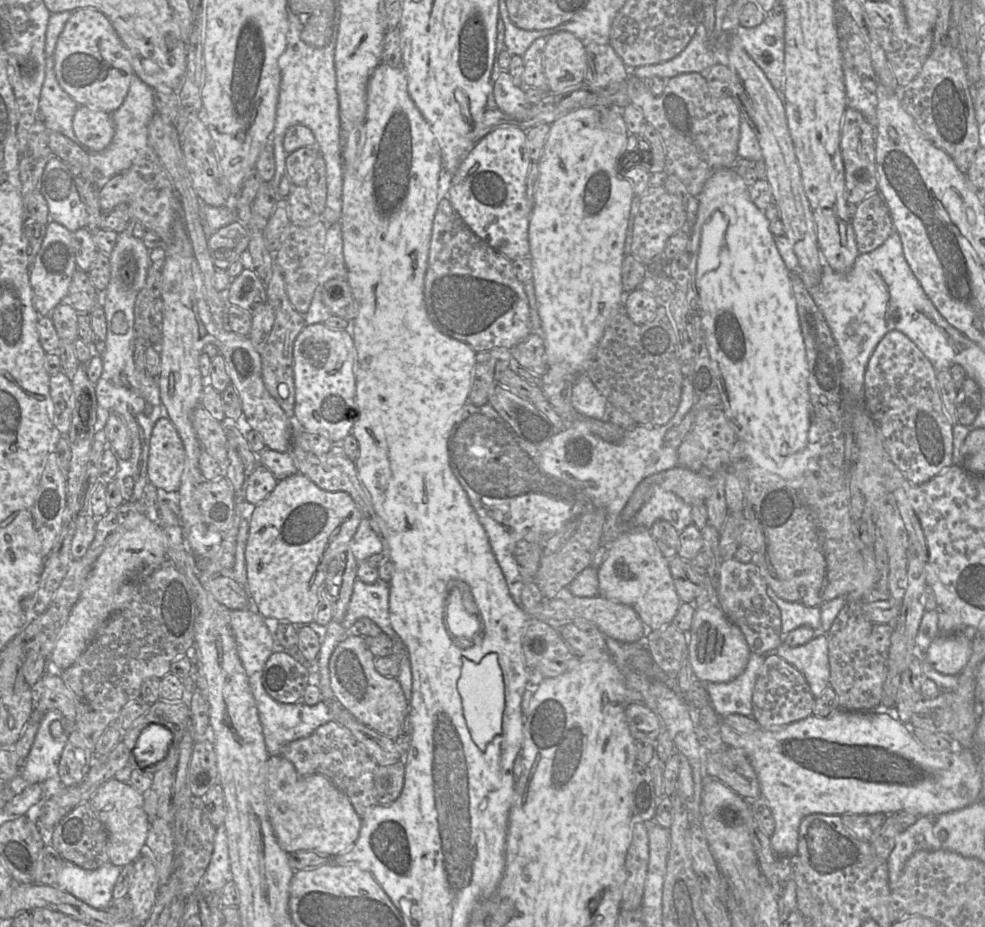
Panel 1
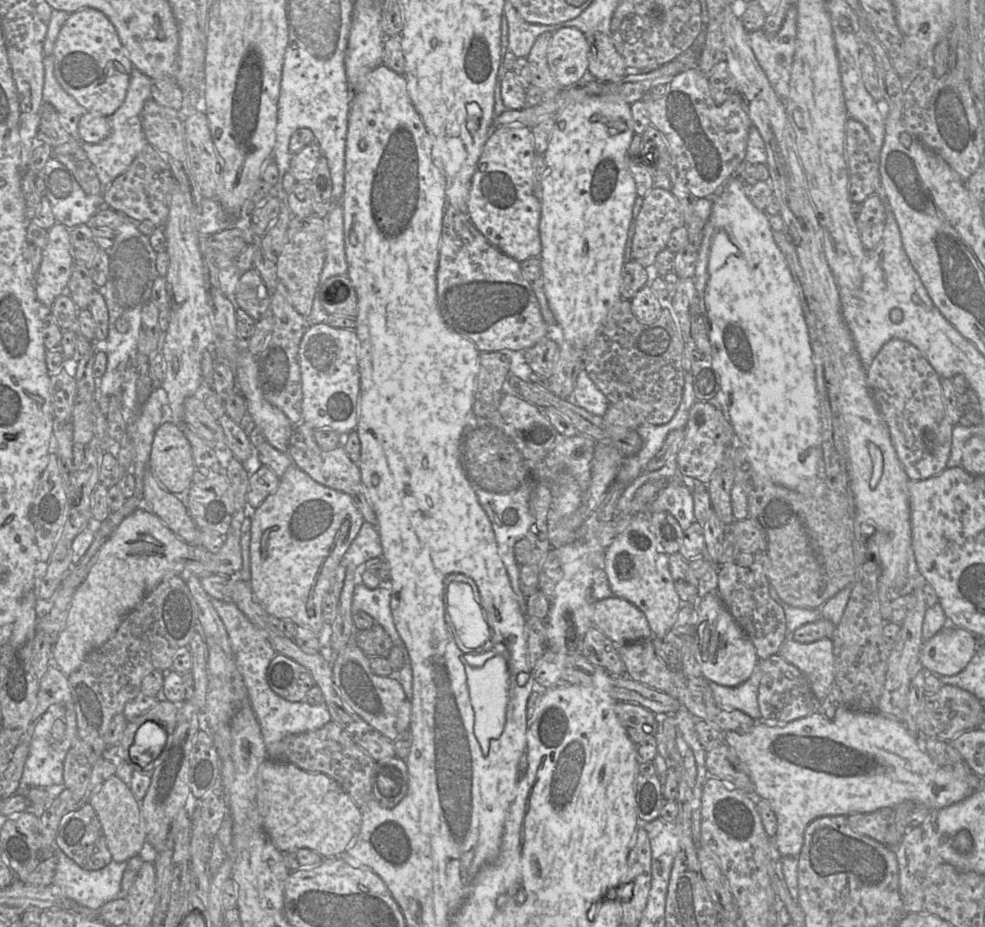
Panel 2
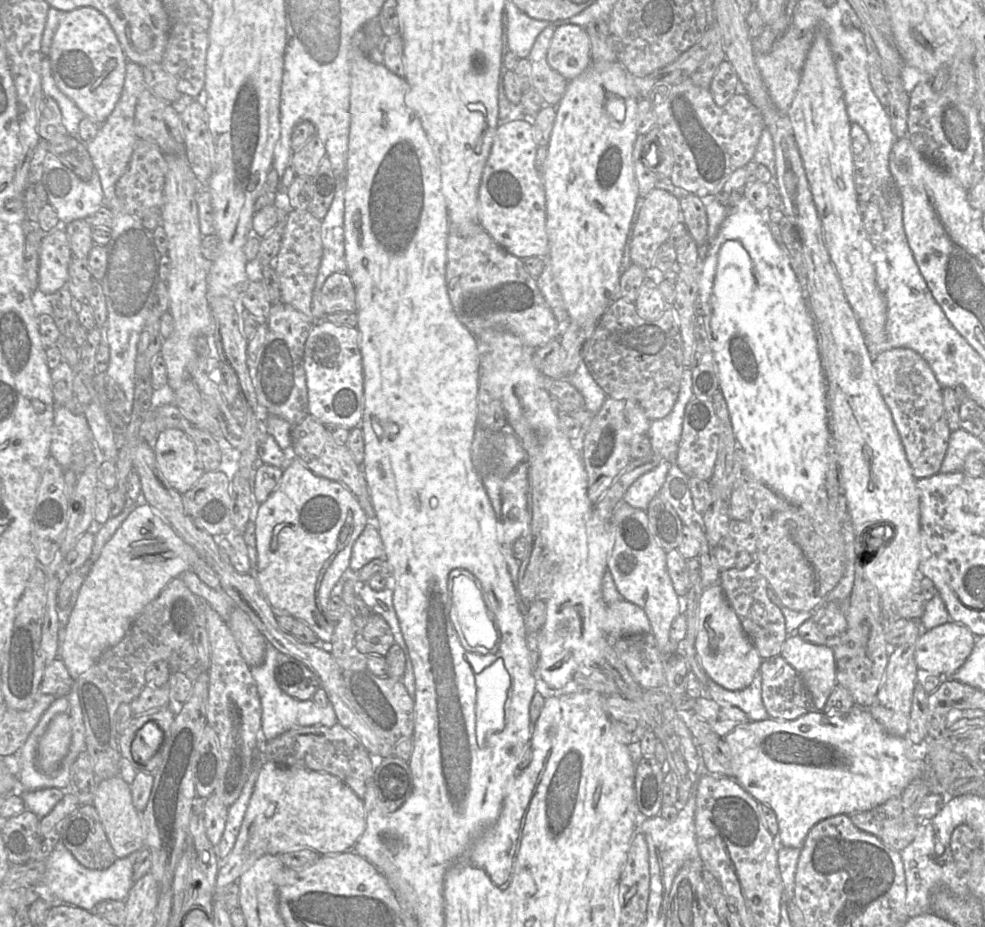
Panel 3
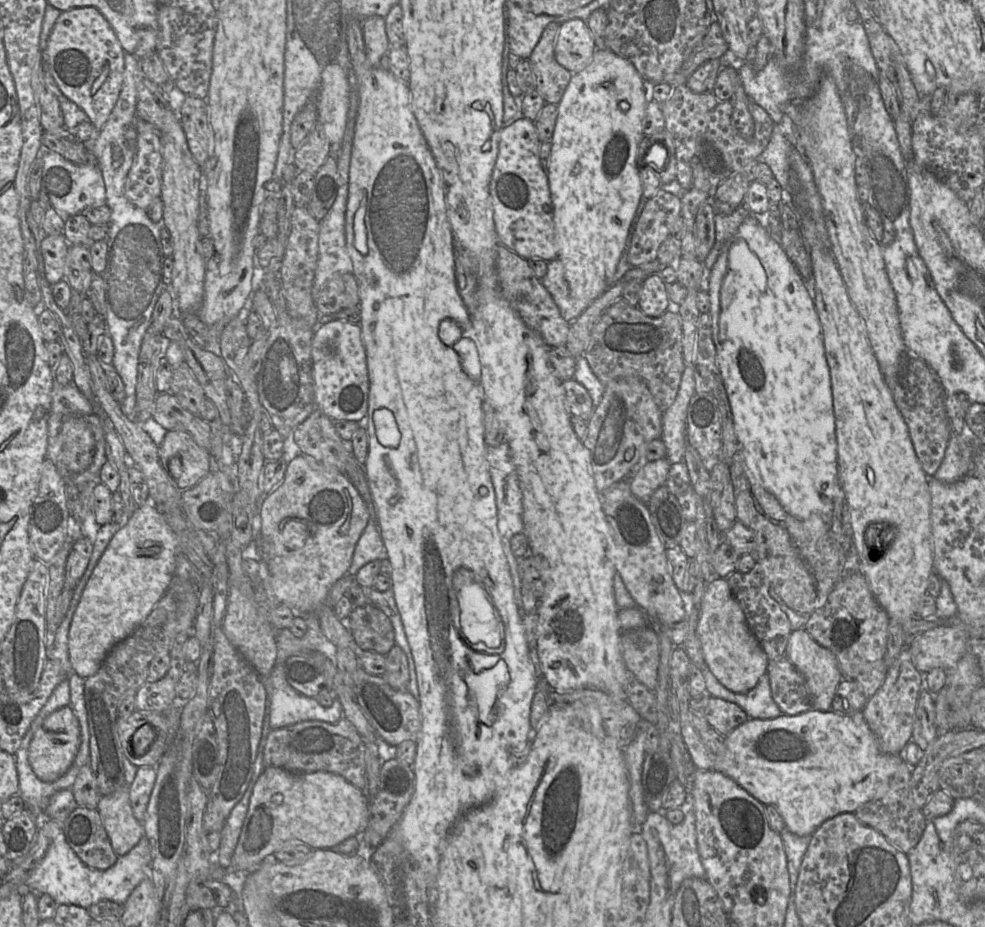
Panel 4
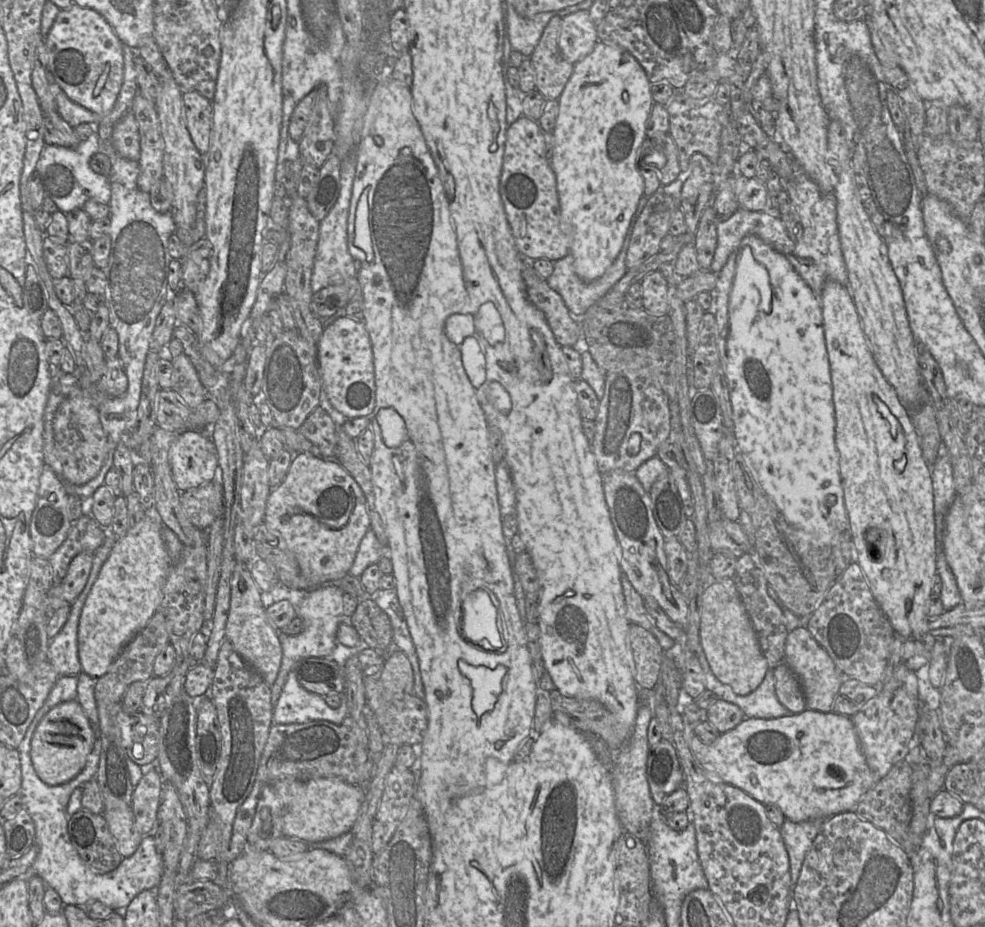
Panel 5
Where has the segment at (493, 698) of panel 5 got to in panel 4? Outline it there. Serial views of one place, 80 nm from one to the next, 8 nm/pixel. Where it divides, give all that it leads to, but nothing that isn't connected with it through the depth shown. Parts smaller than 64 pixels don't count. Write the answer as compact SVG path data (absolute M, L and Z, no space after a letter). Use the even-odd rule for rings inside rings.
M500 659L494 667L480 673L473 672L471 667L469 671L465 671L464 680L474 693L481 724L492 725L492 718L488 716L499 699L501 687L508 683L509 678L509 670L503 659Z

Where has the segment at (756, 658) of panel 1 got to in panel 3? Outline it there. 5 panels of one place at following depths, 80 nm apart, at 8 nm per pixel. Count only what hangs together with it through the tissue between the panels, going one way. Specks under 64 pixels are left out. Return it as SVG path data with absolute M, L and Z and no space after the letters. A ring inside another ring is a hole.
M758 673L752 683L739 691L727 690L711 679L708 682L709 697L722 706L732 706L741 709L749 721L762 721L769 718L762 701L762 678Z

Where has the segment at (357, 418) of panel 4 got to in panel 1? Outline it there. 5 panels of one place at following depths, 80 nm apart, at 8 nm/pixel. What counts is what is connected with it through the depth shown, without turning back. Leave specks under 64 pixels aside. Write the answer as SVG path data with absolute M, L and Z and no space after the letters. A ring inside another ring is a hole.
M323 323L306 325L294 342L293 370L294 417L299 426L325 435L333 444L342 443L357 419L355 345L351 331L331 330Z

